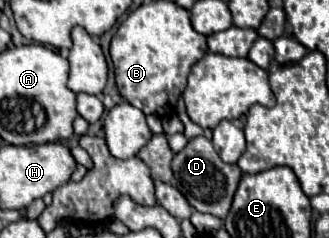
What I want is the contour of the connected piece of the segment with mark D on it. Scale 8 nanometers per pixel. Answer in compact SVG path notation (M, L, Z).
M206 137L190 139L190 143L180 153L174 155L172 171L174 171L174 177L172 177L170 183L188 199L188 203L196 211L216 215L222 221L226 219L226 215L230 211L232 197L234 197L236 187L238 187L238 181L242 177L242 171L240 171L238 165L224 163L220 159L220 155L214 151L212 141L208 141Z

